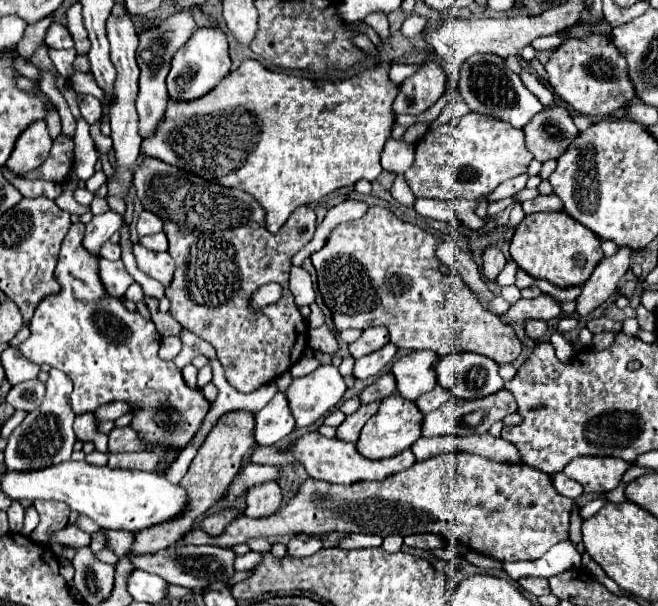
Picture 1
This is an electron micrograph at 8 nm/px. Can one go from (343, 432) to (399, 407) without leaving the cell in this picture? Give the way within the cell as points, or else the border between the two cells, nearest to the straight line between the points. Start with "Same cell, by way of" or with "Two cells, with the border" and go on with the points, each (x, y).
Two cells, with the border (355, 443), (358, 441), (364, 424), (378, 411), (381, 401)

